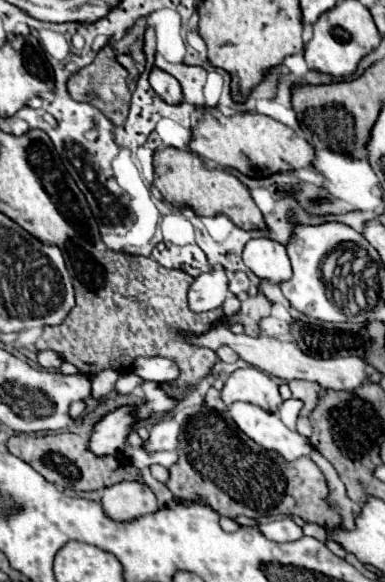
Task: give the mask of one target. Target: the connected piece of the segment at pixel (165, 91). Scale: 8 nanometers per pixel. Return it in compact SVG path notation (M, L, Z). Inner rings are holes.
M153 67L151 75L149 75L149 83L153 87L153 91L169 105L179 105L183 103L183 93L181 93L181 85L179 81L175 81L175 77L171 77L169 73Z

